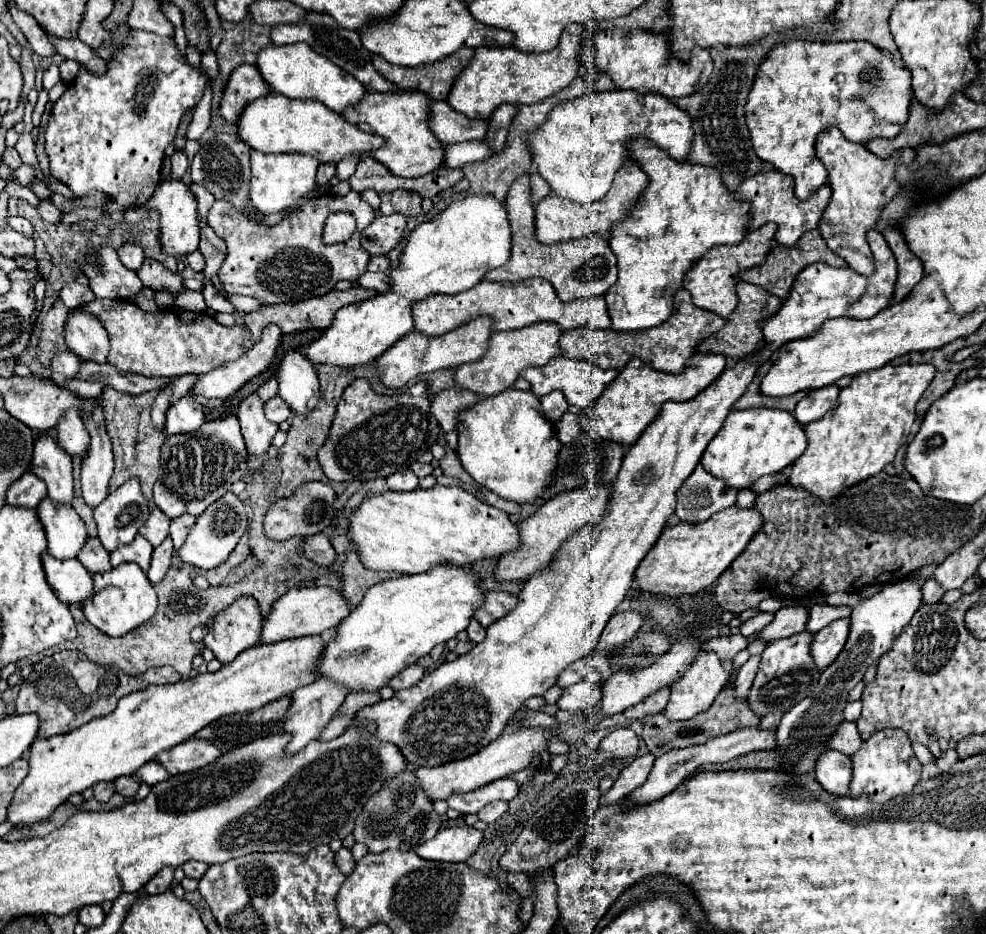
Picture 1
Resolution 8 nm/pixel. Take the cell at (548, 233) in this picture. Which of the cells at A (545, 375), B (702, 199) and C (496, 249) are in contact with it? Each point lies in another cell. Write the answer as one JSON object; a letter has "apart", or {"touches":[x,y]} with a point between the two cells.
{"A":"apart","B":{"touches":[638,196]},"C":"apart"}

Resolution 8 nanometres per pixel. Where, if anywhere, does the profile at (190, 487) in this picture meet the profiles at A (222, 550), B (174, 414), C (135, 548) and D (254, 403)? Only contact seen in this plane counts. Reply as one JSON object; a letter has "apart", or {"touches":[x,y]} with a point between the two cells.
{"A":{"touches":[212,503]},"B":{"touches":[188,432]},"C":"apart","D":{"touches":[243,436]}}

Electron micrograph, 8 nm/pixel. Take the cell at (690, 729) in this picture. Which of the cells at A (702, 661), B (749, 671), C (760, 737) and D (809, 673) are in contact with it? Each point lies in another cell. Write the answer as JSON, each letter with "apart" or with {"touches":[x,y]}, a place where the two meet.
{"A":{"touches":[699,713]},"B":{"touches":[736,694]},"C":{"touches":[707,739]},"D":{"touches":[752,708]}}

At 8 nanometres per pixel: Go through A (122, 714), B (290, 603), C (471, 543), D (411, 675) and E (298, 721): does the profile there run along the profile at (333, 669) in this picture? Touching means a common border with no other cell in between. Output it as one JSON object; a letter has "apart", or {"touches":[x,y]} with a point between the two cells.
{"A":{"touches":[320,659]},"B":{"touches":[344,618]},"C":{"touches":[434,564]},"D":{"touches":[400,671]},"E":{"touches":[337,682]}}

